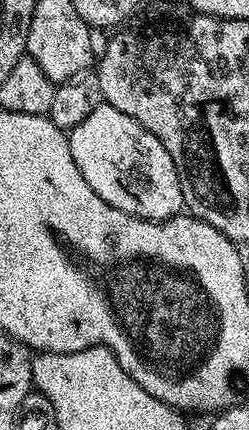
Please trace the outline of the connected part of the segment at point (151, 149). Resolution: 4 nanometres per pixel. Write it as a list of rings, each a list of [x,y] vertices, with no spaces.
[[[102,103],[94,114],[87,116],[86,122],[78,122],[78,126],[70,129],[67,138],[70,154],[74,154],[74,162],[78,170],[82,170],[82,178],[86,178],[90,190],[94,190],[98,198],[143,220],[162,221],[181,215],[184,195],[174,158],[166,154],[166,146],[162,146],[162,142],[158,142],[158,138],[154,138],[154,134],[147,132],[137,120],[122,114],[122,110],[114,110],[114,106]]]

